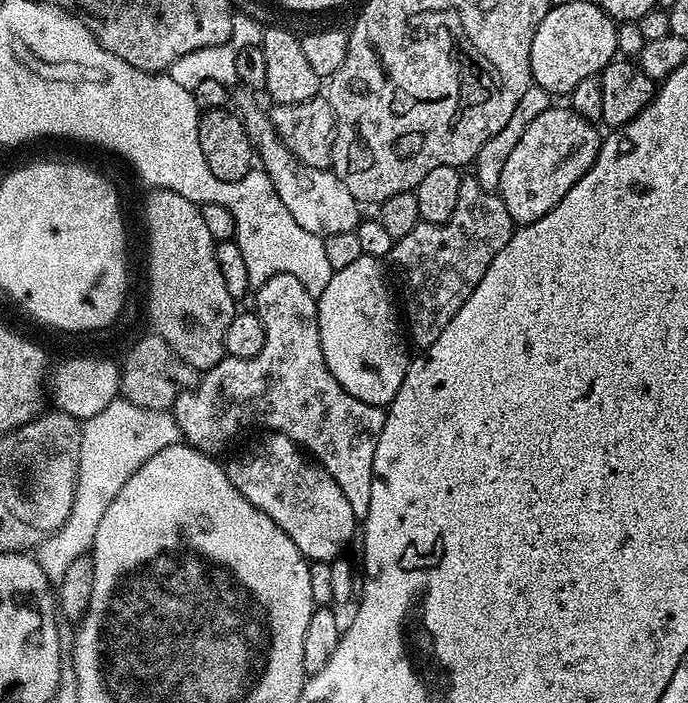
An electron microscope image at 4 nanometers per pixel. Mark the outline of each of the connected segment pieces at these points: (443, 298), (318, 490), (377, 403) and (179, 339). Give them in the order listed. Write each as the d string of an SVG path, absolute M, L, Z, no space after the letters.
M468 174L460 181L458 206L454 206L454 214L445 224L425 224L421 222L406 234L406 238L395 241L392 245L390 263L396 267L396 276L400 279L400 292L404 295L402 300L402 316L406 321L406 332L417 344L417 349L428 348L436 341L438 334L450 326L454 314L462 310L462 306L474 294L474 286L482 282L482 274L490 270L490 262L494 262L498 250L510 242L514 231L514 221L510 210L506 210L504 199L496 192L491 192L482 187L475 175Z
M274 432L265 437L257 448L250 449L245 456L227 461L226 471L230 482L255 508L262 510L262 514L269 516L292 539L305 560L331 562L337 559L349 547L352 536L358 530L358 518L354 510L350 510L350 502L346 502L342 486L338 486L332 475L315 459L309 458L304 449L288 436Z
M362 255L358 262L335 269L316 302L322 354L328 369L344 390L376 408L391 404L410 363L410 356L403 348L406 336L402 331L402 316L397 301L396 304L392 301L380 264L383 263L377 257Z
M152 188L144 200L144 224L148 227L148 320L152 323L151 331L161 336L190 367L197 370L212 368L223 360L226 353L224 339L230 322L238 313L237 301L233 300L226 282L222 279L222 270L218 270L216 245L206 227L206 218L200 213L201 205L174 194L169 188Z

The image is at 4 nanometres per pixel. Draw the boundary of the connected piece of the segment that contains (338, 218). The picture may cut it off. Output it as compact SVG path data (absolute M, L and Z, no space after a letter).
M248 108L242 112L244 128L253 145L258 149L258 160L262 170L274 182L274 190L278 198L282 198L282 206L290 210L294 222L302 226L302 230L310 230L310 234L326 237L330 234L355 232L357 224L362 219L362 205L359 200L342 186L335 172L326 168L306 166L297 160L291 150L280 141L267 111L260 108Z

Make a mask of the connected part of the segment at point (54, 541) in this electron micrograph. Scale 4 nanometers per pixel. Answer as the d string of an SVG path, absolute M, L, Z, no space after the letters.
M123 398L112 400L110 406L106 406L106 410L101 410L99 414L94 414L94 418L83 421L80 433L82 442L80 456L76 460L76 493L72 509L61 528L54 535L47 536L34 552L34 559L45 570L53 570L52 568L63 570L73 565L76 558L89 555L94 542L94 534L98 534L98 522L102 522L102 514L106 514L106 506L110 506L110 502L118 498L118 490L122 490L122 486L130 482L130 474L134 474L134 470L138 470L142 462L154 458L158 450L179 444L182 440L180 427L171 411L159 412L142 406L134 406L134 402Z

